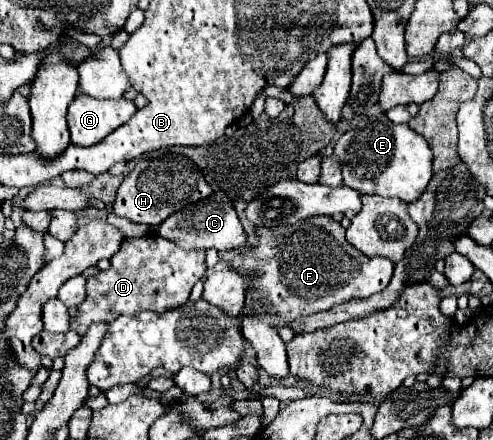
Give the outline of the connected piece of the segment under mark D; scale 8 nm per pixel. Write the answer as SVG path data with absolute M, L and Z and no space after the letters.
M149 233L141 239L125 239L121 249L111 257L111 267L87 279L87 297L77 307L77 331L85 335L93 321L115 321L119 315L135 315L139 311L163 313L185 305L193 285L205 275L205 251L183 251L175 243Z

